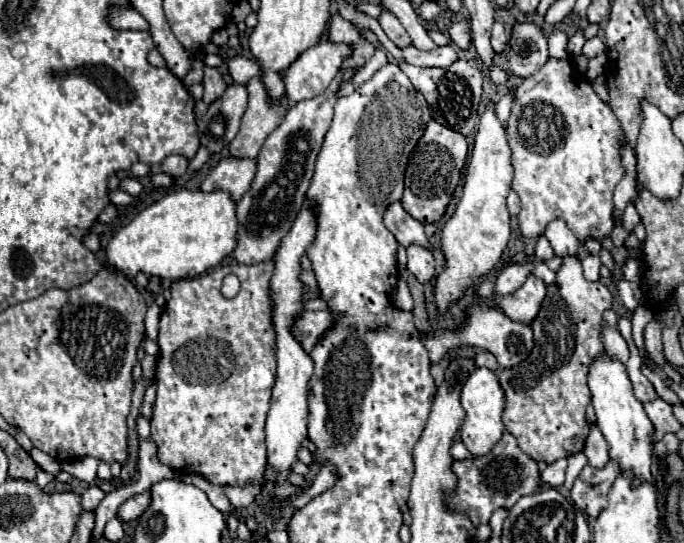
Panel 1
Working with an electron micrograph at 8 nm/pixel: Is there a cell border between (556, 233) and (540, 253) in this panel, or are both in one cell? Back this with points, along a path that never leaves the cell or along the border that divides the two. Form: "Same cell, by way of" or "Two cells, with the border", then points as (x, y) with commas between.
Two cells, with the border (544, 234), (545, 237), (547, 237), (547, 239), (549, 240), (549, 243), (551, 243), (551, 247), (555, 252), (555, 256)

